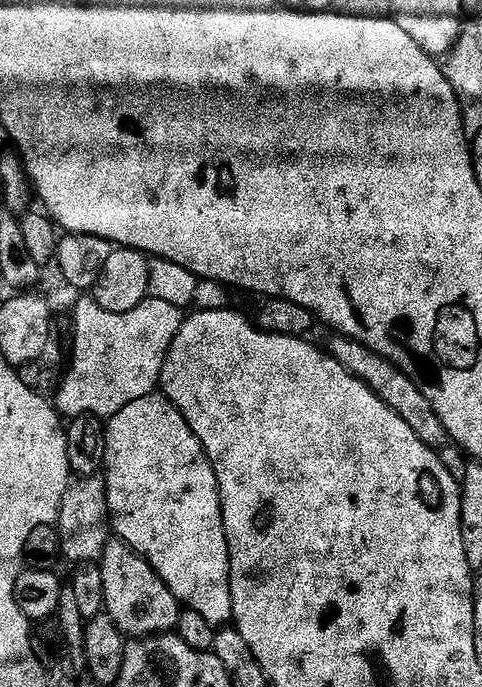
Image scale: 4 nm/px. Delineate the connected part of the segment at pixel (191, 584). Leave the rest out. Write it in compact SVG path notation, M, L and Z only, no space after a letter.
M162 394L138 398L138 402L130 402L130 406L118 410L118 414L114 414L107 421L104 441L106 442L106 454L104 455L102 479L108 487L108 515L111 531L122 543L131 546L142 559L147 560L149 566L158 574L158 578L162 578L162 582L166 582L166 586L172 591L174 598L179 600L187 611L196 612L214 626L227 625L232 619L232 591L230 590L230 554L222 518L220 487L218 478L214 474L214 466L210 462L206 450L198 442L194 430L190 430L186 418L182 418L182 414L177 412L175 406Z

